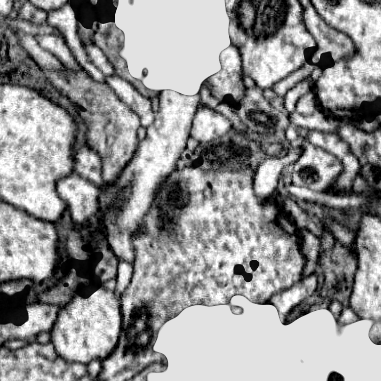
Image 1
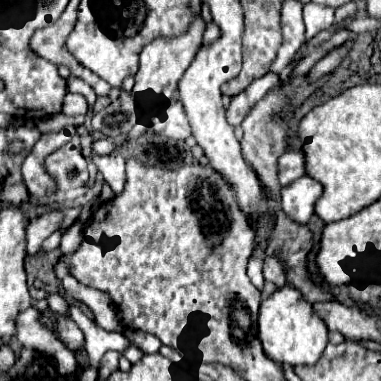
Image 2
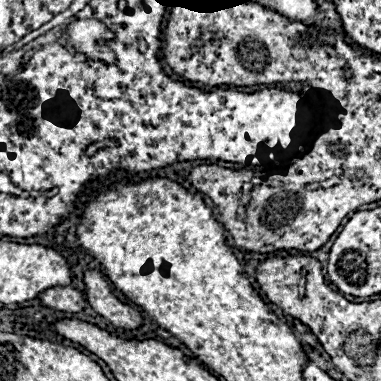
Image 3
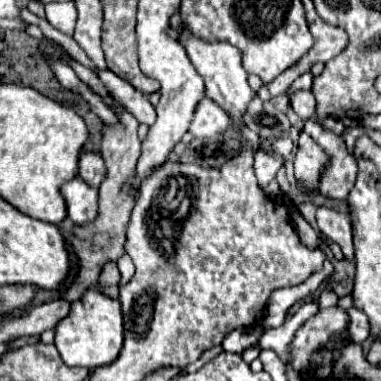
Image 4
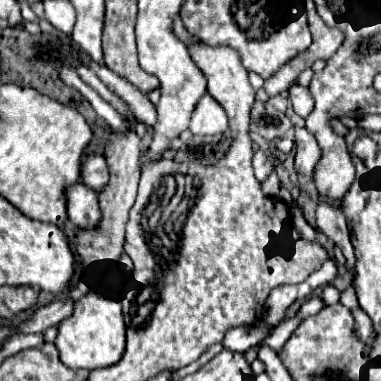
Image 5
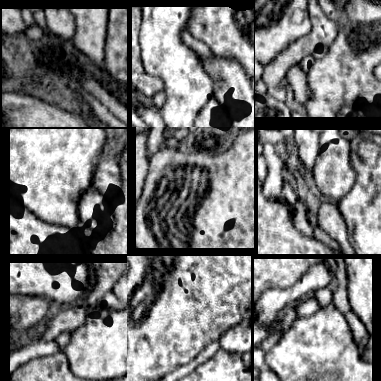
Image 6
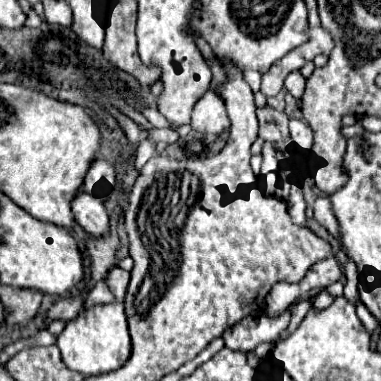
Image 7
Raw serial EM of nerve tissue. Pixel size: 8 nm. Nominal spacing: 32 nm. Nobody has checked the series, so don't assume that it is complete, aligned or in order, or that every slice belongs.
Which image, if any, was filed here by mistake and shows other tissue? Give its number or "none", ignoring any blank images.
3

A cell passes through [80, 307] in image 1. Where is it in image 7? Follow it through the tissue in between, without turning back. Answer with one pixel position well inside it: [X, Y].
[97, 341]

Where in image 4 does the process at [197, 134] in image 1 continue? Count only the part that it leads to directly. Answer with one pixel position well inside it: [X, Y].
[209, 121]

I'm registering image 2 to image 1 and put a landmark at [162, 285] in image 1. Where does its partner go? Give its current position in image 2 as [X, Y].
[218, 285]

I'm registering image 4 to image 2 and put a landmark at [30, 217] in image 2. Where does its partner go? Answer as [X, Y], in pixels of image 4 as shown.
[350, 217]

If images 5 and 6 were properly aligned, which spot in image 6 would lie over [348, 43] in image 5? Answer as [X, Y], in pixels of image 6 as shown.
[348, 33]

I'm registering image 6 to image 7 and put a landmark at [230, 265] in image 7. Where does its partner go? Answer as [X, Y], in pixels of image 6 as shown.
[226, 266]

